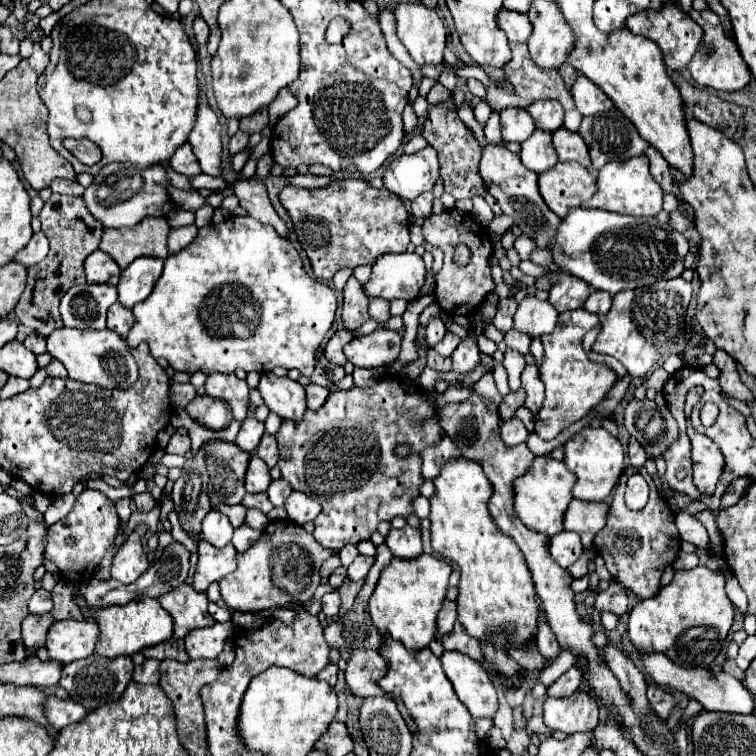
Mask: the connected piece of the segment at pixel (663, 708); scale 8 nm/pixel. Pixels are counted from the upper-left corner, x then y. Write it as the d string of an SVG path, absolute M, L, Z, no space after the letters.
M651 687L649 689L649 693L647 693L647 697L649 697L649 703L651 703L651 707L653 707L653 711L659 715L659 717L663 717L663 721L669 717L669 713L671 713L671 709L673 709L673 697L667 693L667 691L663 691L663 689L659 689L659 687Z

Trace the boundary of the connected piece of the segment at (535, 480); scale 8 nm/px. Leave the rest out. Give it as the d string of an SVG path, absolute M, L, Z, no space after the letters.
M547 455L535 457L535 461L531 463L531 469L527 469L523 477L515 479L515 485L513 485L515 511L519 519L529 529L545 533L547 537L557 535L559 531L563 531L563 513L569 501L573 499L571 495L573 485L575 485L575 475L567 469L563 461L555 461L553 457L547 457Z

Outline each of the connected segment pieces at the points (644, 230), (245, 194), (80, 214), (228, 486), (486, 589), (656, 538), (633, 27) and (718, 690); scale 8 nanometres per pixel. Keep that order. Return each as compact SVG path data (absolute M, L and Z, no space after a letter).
M577 207L569 211L557 229L553 259L571 275L587 281L593 289L615 295L625 289L653 285L661 279L681 277L687 251L689 241L685 235L669 225L661 225L655 217L627 217L611 211Z
M239 179L231 183L233 195L239 199L239 205L247 211L247 215L251 215L253 219L267 223L271 227L275 227L275 231L281 237L287 237L287 227L281 221L281 217L275 213L269 197L267 197L267 189L263 181L257 179Z
M55 193L45 201L39 219L43 223L43 233L47 235L51 249L45 261L27 269L27 285L21 299L15 305L15 313L25 327L47 337L51 331L63 327L59 315L59 301L63 293L67 293L67 289L71 289L77 283L77 277L79 277L79 285L85 283L83 261L89 257L91 251L99 247L103 225L99 225L99 221L95 221L95 217L87 213L87 205L83 205L83 197L69 197Z
M209 441L205 445L207 467L217 469L217 475L209 481L209 501L211 507L221 503L237 505L245 495L245 469L249 463L249 453L239 449L235 443Z
M453 457L443 465L443 471L433 479L435 493L429 497L431 501L431 545L433 549L459 565L461 579L459 579L459 621L467 629L467 633L479 641L491 643L495 649L507 651L511 645L523 645L533 639L537 631L537 617L539 617L539 601L535 597L535 587L531 581L531 573L523 561L523 553L511 537L499 533L499 527L493 523L493 517L487 511L487 501L493 495L491 483L485 477L481 465L471 459Z
M629 471L619 477L615 487L615 495L607 513L605 527L595 537L595 551L605 559L605 565L615 581L619 581L627 591L631 591L637 599L651 599L661 589L661 575L667 565L677 559L679 553L679 533L675 527L675 513L667 507L665 499L657 493L655 485L651 485L649 503L641 511L629 511L623 499L625 483Z
M665 3L665 7L661 11L643 11L643 13L639 11L639 13L631 15L627 19L627 29L635 35L655 41L665 57L665 65L669 71L679 71L679 69L687 67L687 63L695 55L695 49L703 37L701 27L695 21L691 21L691 17L685 11L681 11L677 5L671 5L671 3Z
M641 653L641 661L643 661L643 667L647 671L647 675L661 687L669 687L669 689L675 689L675 691L681 691L685 695L689 695L691 699L697 699L705 711L725 711L725 713L741 713L741 715L747 715L747 713L753 713L753 693L745 689L745 685L735 679L733 675L729 673L713 673L711 669L705 669L705 667L681 667L681 665L675 665L667 655L647 655L647 653Z

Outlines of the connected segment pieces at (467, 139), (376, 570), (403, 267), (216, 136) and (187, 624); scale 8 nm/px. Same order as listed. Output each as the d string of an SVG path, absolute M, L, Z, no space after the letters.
M445 105L431 107L427 117L425 117L425 125L423 125L421 135L429 141L429 145L439 155L439 175L445 181L445 191L451 193L455 199L467 199L467 197L471 199L475 195L481 195L493 207L493 213L499 215L501 209L499 209L497 201L481 185L481 177L479 177L479 153L481 153L481 147L479 147L477 139L473 137L471 129L467 129L465 123L457 117L457 113L451 111L449 107L445 107Z
M379 545L377 547L377 555L375 555L375 563L369 569L367 577L365 577L365 585L359 591L351 611L347 611L345 615L341 615L337 621L331 621L325 627L325 641L331 649L343 651L343 649L379 649L379 631L375 629L371 615L369 615L369 597L375 589L375 583L379 579L381 569L391 561L393 553L391 549L387 549L387 545Z
M389 253L389 255L383 255L375 261L373 273L371 273L371 277L363 289L367 295L373 295L373 297L413 301L425 283L425 273L427 273L425 263L417 253L397 253L397 255Z
M199 101L199 113L195 129L189 135L193 153L203 169L203 173L221 177L221 125L217 115L211 111L207 101Z
M179 585L177 589L165 593L159 597L163 609L167 609L173 615L175 631L173 639L183 639L191 629L199 627L211 627L215 619L207 611L207 595L193 589L193 585Z

